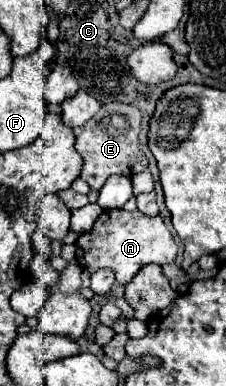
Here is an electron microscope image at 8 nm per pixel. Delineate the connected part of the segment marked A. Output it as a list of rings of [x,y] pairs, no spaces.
[[[105,210],[91,230],[83,232],[77,242],[77,262],[83,270],[89,274],[101,270],[101,268],[111,268],[115,272],[117,284],[127,284],[131,278],[145,266],[145,264],[157,264],[165,266],[175,262],[177,258],[177,244],[167,230],[165,222],[161,216],[145,218],[139,210],[127,212],[127,210]]]

